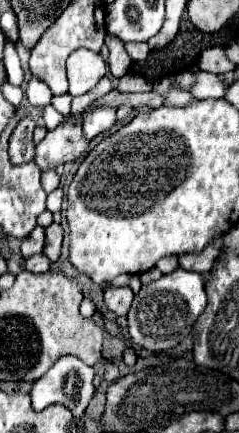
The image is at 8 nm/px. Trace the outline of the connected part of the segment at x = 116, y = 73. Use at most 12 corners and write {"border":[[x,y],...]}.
{"border":[[107,33],[107,63],[113,77],[129,71],[131,57],[125,43]]}

